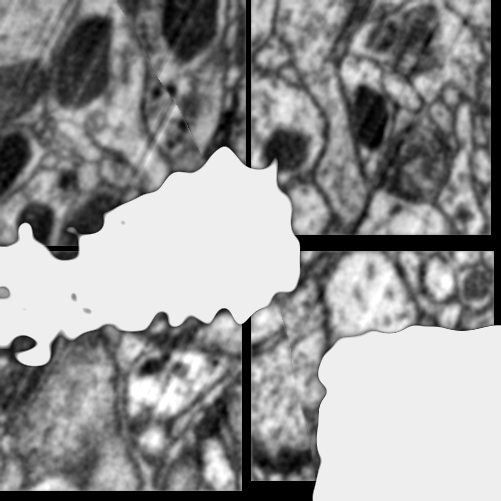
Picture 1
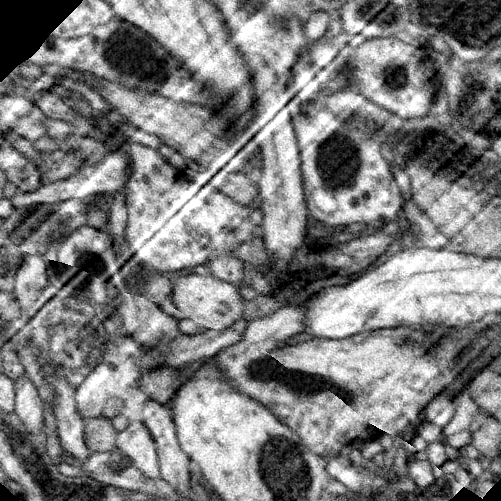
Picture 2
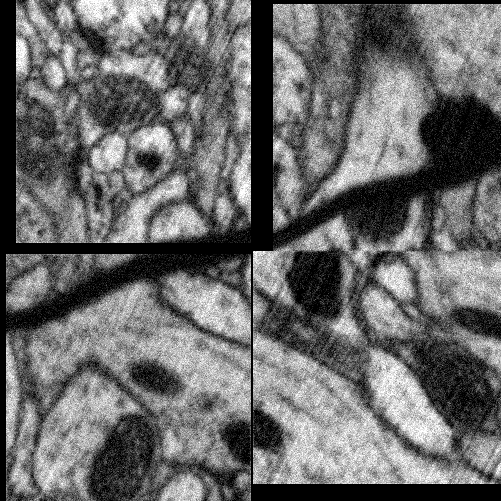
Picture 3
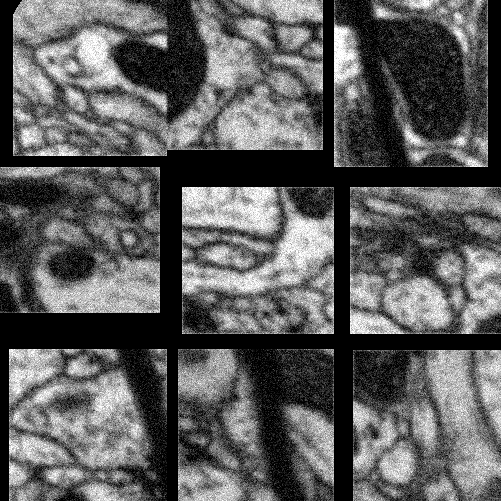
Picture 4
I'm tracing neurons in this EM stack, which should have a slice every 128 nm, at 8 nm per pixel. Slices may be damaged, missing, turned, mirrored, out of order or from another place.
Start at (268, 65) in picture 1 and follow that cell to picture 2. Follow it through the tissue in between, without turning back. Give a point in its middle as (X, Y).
(108, 175)

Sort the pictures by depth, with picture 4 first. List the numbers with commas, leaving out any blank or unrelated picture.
4, 1, 2, 3

